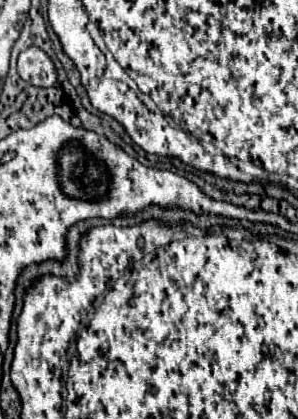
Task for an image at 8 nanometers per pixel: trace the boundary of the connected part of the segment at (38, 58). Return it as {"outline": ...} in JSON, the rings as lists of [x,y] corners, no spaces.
{"outline":[[[29,47],[21,51],[17,61],[17,73],[23,81],[35,87],[51,87],[57,81],[57,71],[53,61],[39,47]]]}

